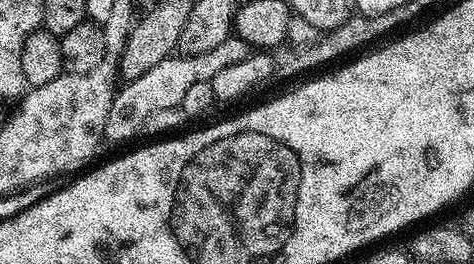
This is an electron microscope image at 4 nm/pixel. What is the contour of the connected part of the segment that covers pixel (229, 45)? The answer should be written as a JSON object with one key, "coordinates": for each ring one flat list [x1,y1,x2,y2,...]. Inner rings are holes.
{"coordinates":[[231,34,226,40,219,42,219,46,214,46,203,54,194,56,174,54,159,62,159,66,151,66,147,74,139,74,139,78,122,83,116,89,111,110,105,115,104,139,106,141,131,139,152,116,157,116,168,108,176,109,181,105,183,94,187,94,188,88,195,86,195,82,211,82,215,74,219,74,219,70,231,66,234,62,241,62,243,58,249,56,250,51,247,42,240,40,236,34]]}

